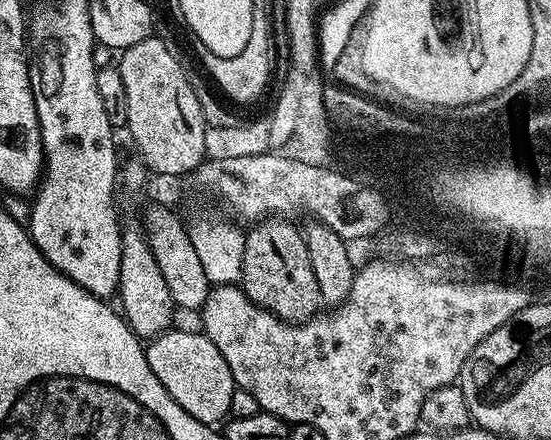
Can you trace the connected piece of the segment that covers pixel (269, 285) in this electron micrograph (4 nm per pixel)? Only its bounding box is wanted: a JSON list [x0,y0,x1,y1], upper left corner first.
[239,215,323,323]

